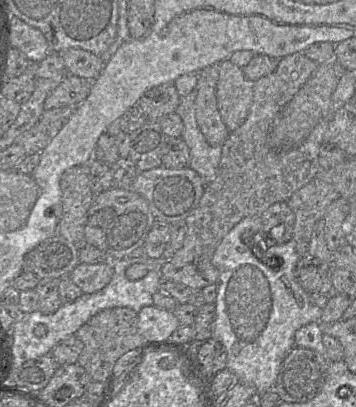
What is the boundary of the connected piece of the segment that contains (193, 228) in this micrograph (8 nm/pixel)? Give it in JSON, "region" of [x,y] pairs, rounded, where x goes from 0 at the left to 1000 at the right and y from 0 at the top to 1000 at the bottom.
{"region":[[[826,130],[784,147],[775,170],[711,201],[711,246],[688,297],[646,324],[621,359],[621,391],[601,442],[576,457],[553,509],[520,538],[522,577],[514,604],[478,636],[458,644],[455,686],[517,698],[539,713],[610,695],[612,663],[596,646],[598,624],[626,582],[680,538],[730,533],[761,504],[806,496],[843,462],[876,445],[899,420],[893,400],[907,332],[921,312],[919,292],[902,295],[868,334],[831,364],[803,376],[775,376],[750,354],[753,329],[792,268],[815,251],[860,199],[882,182],[893,157],[854,130]]]}

